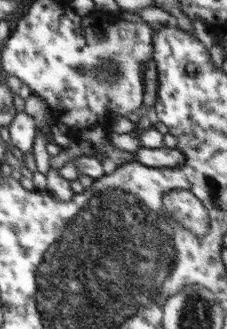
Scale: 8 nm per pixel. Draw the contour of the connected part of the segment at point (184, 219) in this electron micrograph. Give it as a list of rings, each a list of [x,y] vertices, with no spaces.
[[[177,189],[163,197],[167,215],[174,216],[192,234],[202,236],[210,230],[210,217],[204,205],[191,191]]]

